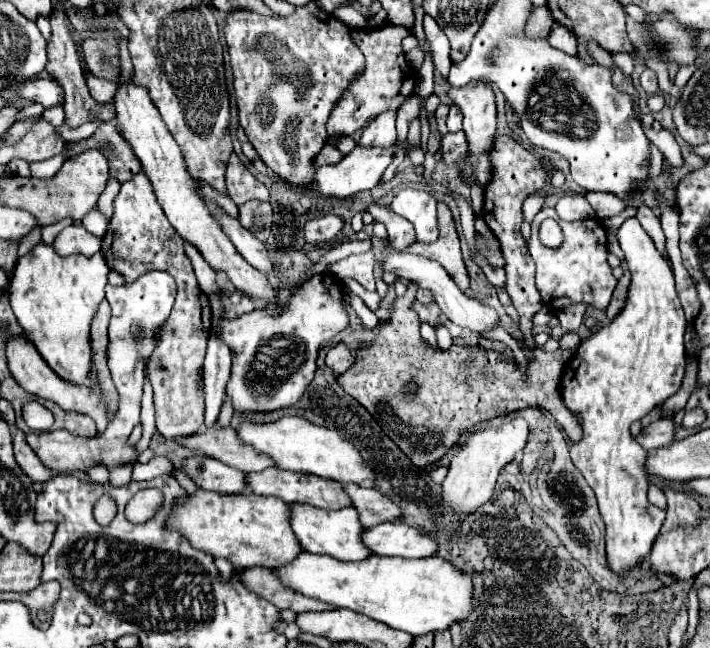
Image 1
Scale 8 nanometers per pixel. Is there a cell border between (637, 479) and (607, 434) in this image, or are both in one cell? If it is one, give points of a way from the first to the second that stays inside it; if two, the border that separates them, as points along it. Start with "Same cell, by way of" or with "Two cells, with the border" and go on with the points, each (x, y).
Same cell, by way of (638, 477), (619, 459)

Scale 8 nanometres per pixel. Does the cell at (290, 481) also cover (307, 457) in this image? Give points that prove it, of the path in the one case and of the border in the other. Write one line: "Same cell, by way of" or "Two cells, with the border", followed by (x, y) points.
Two cells, with the border (276, 468), (310, 473), (311, 475), (323, 477), (323, 479), (333, 479), (333, 481), (338, 481), (344, 485)

